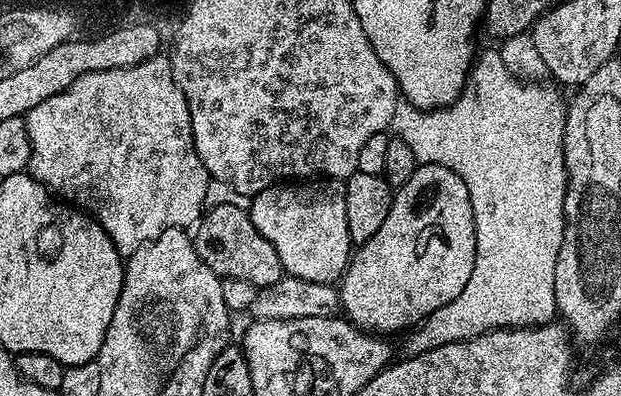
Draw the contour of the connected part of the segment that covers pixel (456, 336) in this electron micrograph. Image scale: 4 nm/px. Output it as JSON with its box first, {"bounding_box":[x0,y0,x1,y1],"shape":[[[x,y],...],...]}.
{"bounding_box":[389,50,567,359],"shape":[[[501,50],[486,51],[473,60],[470,76],[466,79],[464,89],[459,93],[458,99],[452,101],[447,107],[438,107],[435,111],[425,111],[416,105],[399,101],[396,105],[396,113],[392,113],[392,121],[389,130],[393,138],[404,141],[408,149],[412,149],[412,157],[416,157],[419,165],[423,163],[435,163],[444,165],[444,169],[452,169],[464,185],[468,185],[468,197],[472,201],[472,217],[474,218],[474,228],[476,229],[476,261],[472,269],[472,277],[468,277],[468,285],[456,297],[456,301],[448,301],[436,313],[432,313],[417,329],[411,330],[405,336],[406,340],[402,343],[401,358],[415,359],[420,357],[420,353],[428,353],[432,349],[440,349],[440,345],[449,343],[459,343],[465,339],[471,339],[477,335],[483,335],[489,331],[498,331],[502,327],[539,327],[551,322],[558,315],[556,305],[556,257],[560,253],[560,245],[564,241],[564,197],[566,196],[566,158],[564,157],[564,129],[566,128],[566,109],[567,104],[562,103],[563,92],[557,86],[549,85],[545,87],[542,81],[523,81],[504,65]]]}

